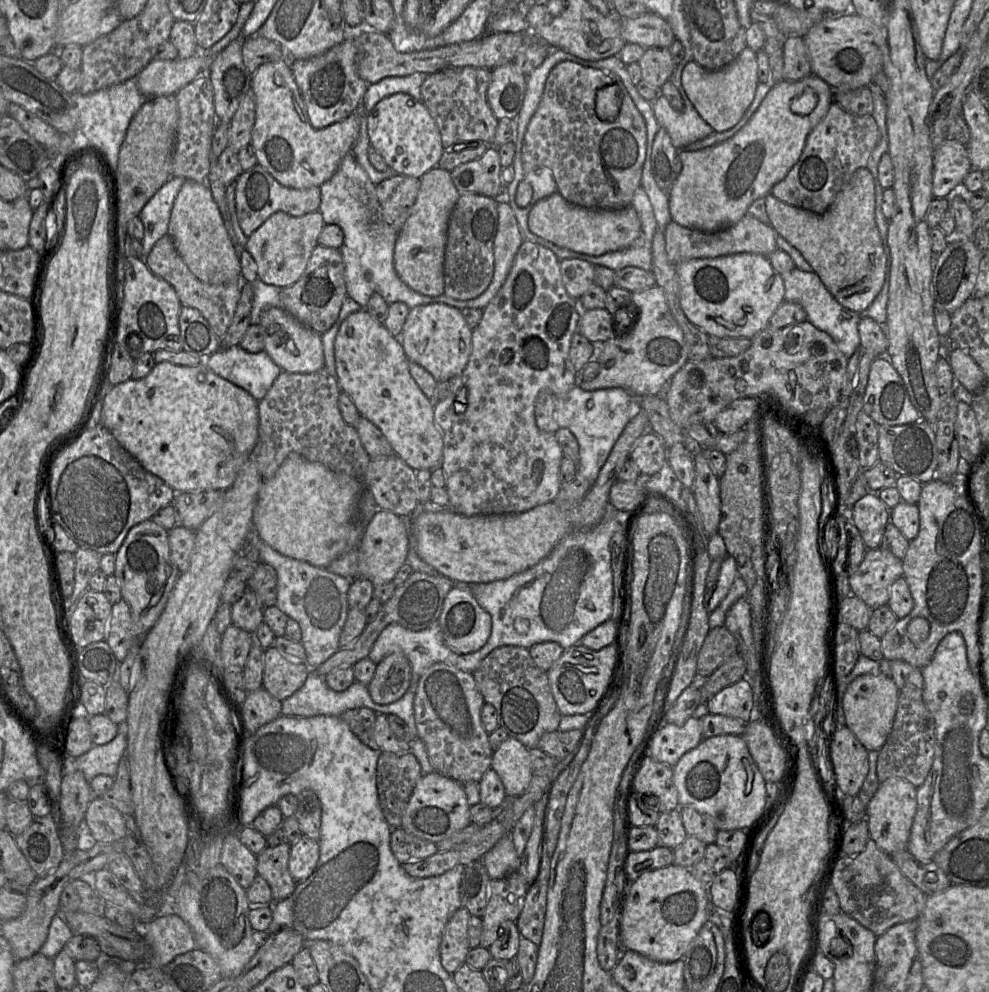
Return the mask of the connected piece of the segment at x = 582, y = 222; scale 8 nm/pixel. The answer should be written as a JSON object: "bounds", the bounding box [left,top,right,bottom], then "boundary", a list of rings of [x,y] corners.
{"bounds":[528,191,641,256],"boundary":[[[558,191],[532,207],[528,225],[534,234],[557,246],[591,256],[625,249],[641,236],[640,219],[631,205],[614,210],[588,209],[567,202]]]}

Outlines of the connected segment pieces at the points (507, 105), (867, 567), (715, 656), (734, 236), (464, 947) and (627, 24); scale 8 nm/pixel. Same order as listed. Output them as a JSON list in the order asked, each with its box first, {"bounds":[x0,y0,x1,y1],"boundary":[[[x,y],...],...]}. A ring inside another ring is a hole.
[{"bounds":[487,62,526,120],"boundary":[[[513,62],[492,69],[487,100],[498,120],[517,117],[523,105],[526,78]]]},{"bounds":[849,547,902,609],"boundary":[[[878,547],[866,550],[861,564],[849,576],[849,583],[852,594],[875,609],[887,605],[892,584],[902,576],[902,560]]]},{"bounds":[697,626,738,677],"boundary":[[[725,626],[710,628],[698,653],[697,673],[709,677],[736,652],[738,642]]]},{"bounds":[664,213,778,266],"boundary":[[[748,213],[736,224],[714,233],[689,229],[671,221],[664,230],[664,237],[668,260],[674,266],[692,259],[716,258],[736,253],[755,253],[768,257],[778,248],[773,227]]]},{"bounds":[440,907,470,974],"boundary":[[[465,907],[456,910],[448,920],[440,942],[440,961],[443,968],[453,974],[465,963],[469,951],[468,923],[470,913]]]},{"bounds":[622,12,676,49],"boundary":[[[652,12],[638,18],[624,18],[622,37],[626,43],[638,44],[645,49],[669,48],[676,39],[669,23]]]}]

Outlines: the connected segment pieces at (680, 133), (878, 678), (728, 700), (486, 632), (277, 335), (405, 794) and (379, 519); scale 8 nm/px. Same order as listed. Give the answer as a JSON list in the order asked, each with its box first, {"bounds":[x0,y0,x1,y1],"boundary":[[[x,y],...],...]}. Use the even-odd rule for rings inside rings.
[{"bounds":[652,88,713,150],"boundary":[[[683,88],[678,91],[684,102],[684,109],[673,109],[668,100],[659,94],[652,101],[654,116],[660,127],[669,134],[672,144],[678,150],[685,149],[691,143],[704,139],[711,135],[713,128],[699,115],[692,103],[685,100],[686,94]]]},{"bounds":[843,673,899,751],"boundary":[[[882,673],[860,675],[848,685],[843,697],[845,725],[868,751],[880,751],[885,744],[892,730],[899,694],[892,677]]]},{"bounds":[706,678,756,722],"boundary":[[[746,678],[725,687],[706,703],[712,714],[734,717],[744,722],[750,722],[756,716],[755,697]]]},{"bounds":[438,584,492,654],"boundary":[[[454,584],[444,599],[438,620],[444,643],[457,654],[469,654],[479,650],[487,642],[492,630],[490,614],[479,605],[469,590],[469,585],[472,584]]]},{"bounds":[259,306,324,373],"boundary":[[[281,306],[265,309],[259,325],[263,328],[264,351],[285,372],[311,373],[324,367],[324,353],[321,334],[299,322]]]},{"bounds":[376,751,422,829],"boundary":[[[411,751],[380,754],[376,768],[378,798],[392,829],[401,827],[405,808],[422,775],[421,766]]]},{"bounds":[358,509,410,585],"boundary":[[[378,509],[365,528],[358,548],[360,577],[369,579],[374,585],[393,581],[395,575],[406,563],[410,549],[410,535],[407,519],[392,512]]]}]

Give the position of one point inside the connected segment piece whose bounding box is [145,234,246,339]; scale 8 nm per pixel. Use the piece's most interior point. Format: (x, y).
(217, 303)

